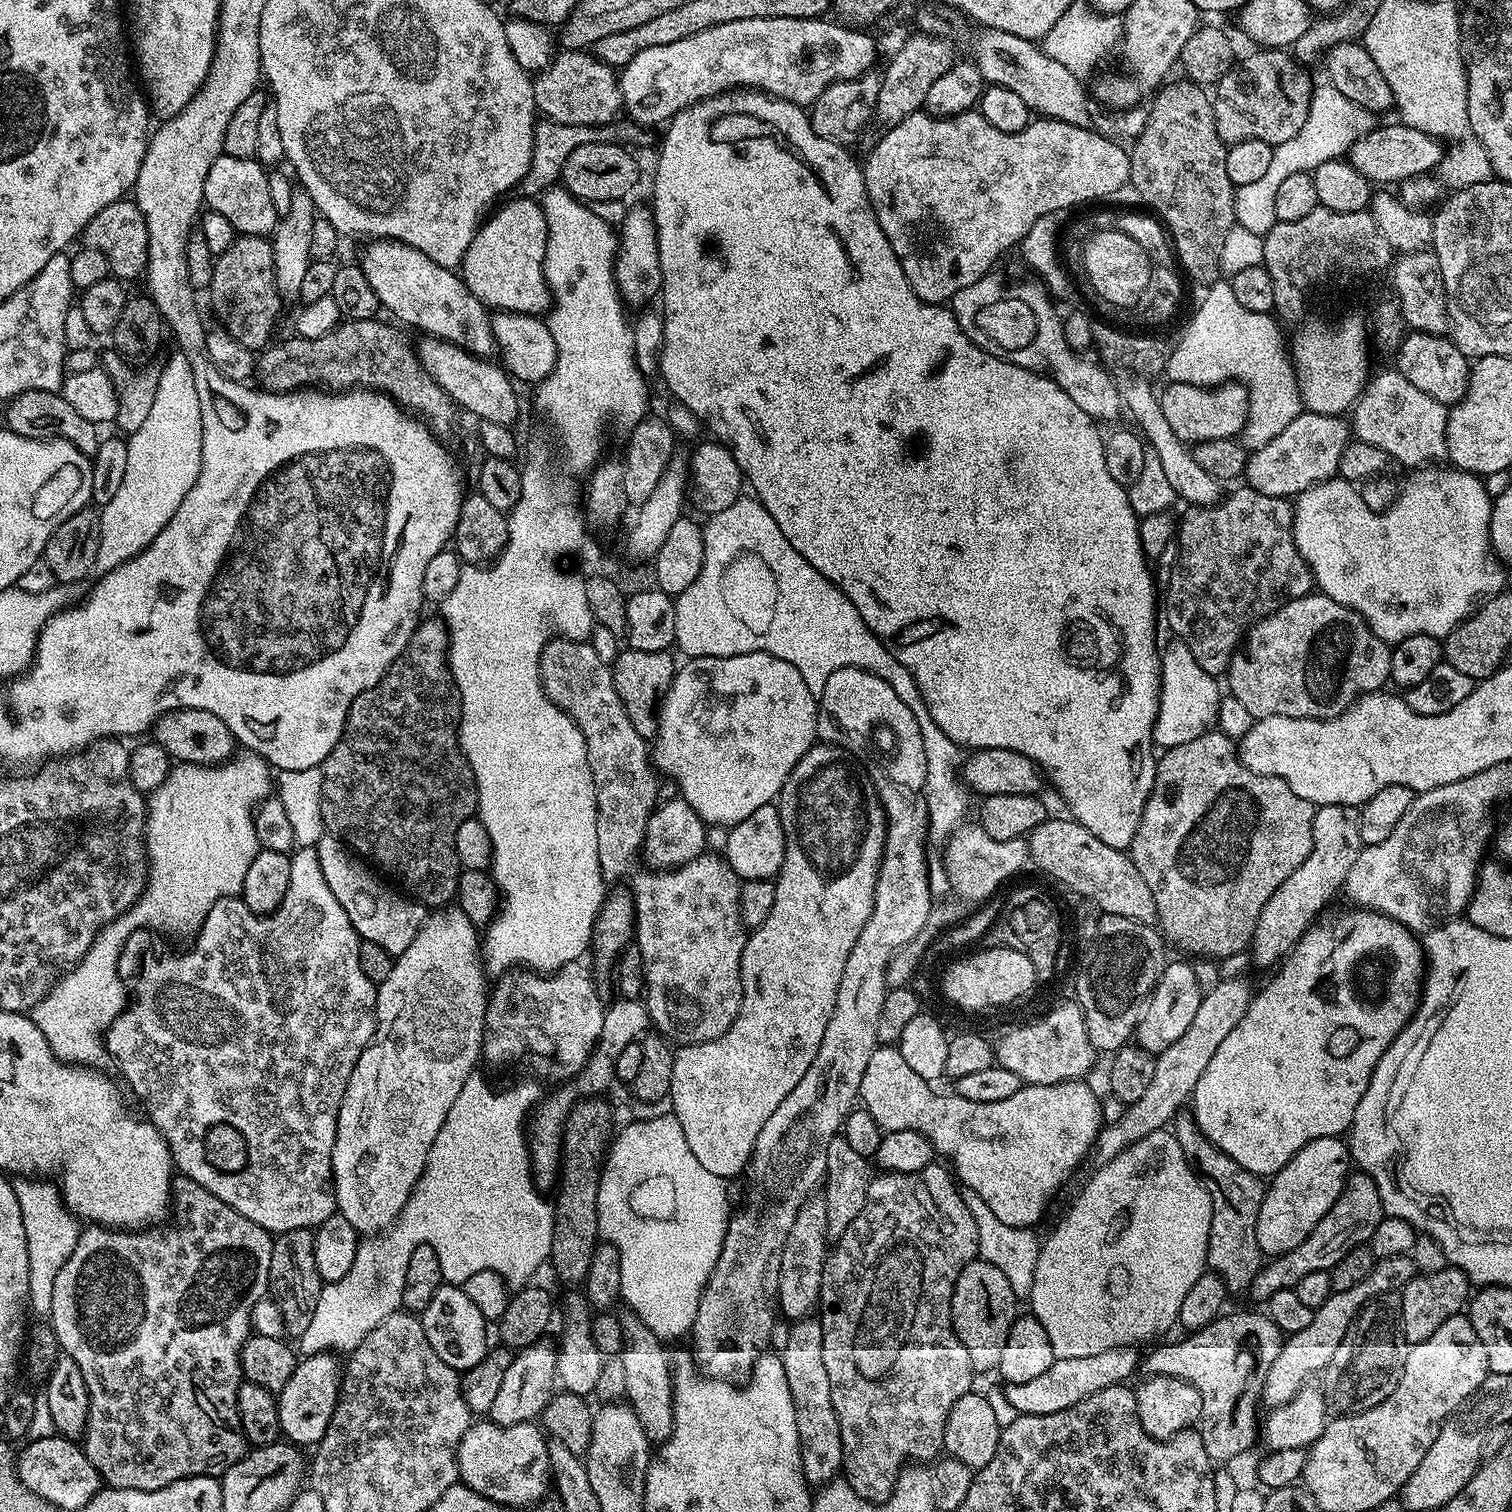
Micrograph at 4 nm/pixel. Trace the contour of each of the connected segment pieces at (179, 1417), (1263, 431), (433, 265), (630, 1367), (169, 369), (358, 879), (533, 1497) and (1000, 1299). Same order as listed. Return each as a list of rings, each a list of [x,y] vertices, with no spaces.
[[[187,1178],[177,1179],[175,1183],[173,1183],[171,1203],[174,1205],[174,1216],[176,1212],[176,1221],[174,1221],[169,1228],[164,1228],[165,1226],[153,1226],[143,1230],[117,1230],[103,1226],[85,1227],[83,1231],[81,1231],[78,1242],[74,1246],[74,1254],[70,1254],[70,1258],[66,1258],[66,1266],[62,1266],[62,1270],[58,1270],[58,1278],[54,1278],[54,1302],[52,1303],[52,1311],[50,1313],[50,1327],[52,1333],[56,1336],[56,1341],[60,1343],[61,1353],[70,1358],[74,1358],[74,1362],[78,1362],[78,1370],[82,1370],[82,1378],[86,1378],[88,1421],[84,1427],[82,1447],[86,1458],[90,1458],[94,1470],[98,1470],[101,1481],[110,1488],[158,1490],[162,1486],[170,1486],[170,1482],[178,1482],[182,1478],[190,1478],[191,1476],[214,1476],[219,1478],[224,1475],[226,1470],[230,1470],[230,1466],[234,1466],[234,1462],[241,1460],[245,1452],[249,1451],[250,1448],[248,1441],[244,1439],[243,1432],[240,1431],[240,1415],[236,1409],[238,1390],[242,1383],[240,1351],[250,1335],[250,1329],[252,1327],[252,1307],[260,1300],[265,1299],[266,1293],[269,1291],[268,1275],[270,1274],[270,1254],[272,1253],[274,1236],[273,1233],[266,1231],[262,1226],[258,1226],[258,1222],[250,1222],[250,1218],[238,1214],[238,1210],[226,1206],[226,1202],[222,1202],[222,1198],[210,1194],[210,1190],[198,1186],[198,1182]]]
[[[1219,280],[1209,285],[1209,288],[1205,291],[1207,292],[1199,304],[1196,312],[1193,314],[1188,326],[1185,328],[1180,340],[1177,339],[1175,346],[1172,349],[1171,356],[1167,360],[1167,366],[1165,368],[1165,377],[1168,376],[1168,380],[1171,383],[1176,384],[1188,384],[1188,385],[1198,385],[1200,387],[1216,387],[1220,384],[1225,383],[1240,383],[1248,392],[1248,414],[1247,422],[1244,424],[1244,428],[1240,435],[1241,444],[1249,452],[1261,449],[1262,446],[1266,446],[1266,443],[1270,442],[1271,439],[1276,438],[1278,434],[1282,432],[1294,420],[1294,418],[1300,416],[1301,412],[1304,410],[1303,404],[1301,402],[1300,391],[1297,388],[1296,374],[1292,368],[1292,363],[1289,360],[1288,352],[1286,349],[1286,344],[1282,342],[1282,336],[1278,326],[1280,326],[1279,321],[1271,313],[1258,313],[1252,312],[1245,309],[1237,302],[1234,295],[1234,291],[1230,286],[1230,282],[1226,280]]]
[[[376,238],[365,244],[368,245],[364,253],[358,257],[360,269],[370,281],[374,294],[378,294],[381,309],[388,311],[393,321],[409,324],[424,336],[445,340],[474,356],[488,358],[497,351],[489,309],[470,294],[463,276],[438,266],[438,262],[426,258],[422,250],[414,250],[414,246],[397,240]]]
[[[631,1310],[619,1313],[618,1319],[622,1326],[624,1347],[620,1349],[622,1367],[626,1373],[626,1403],[638,1414],[638,1422],[642,1422],[642,1430],[646,1430],[649,1442],[663,1442],[670,1438],[674,1426],[674,1406],[672,1405],[672,1372],[670,1356],[664,1353],[665,1341],[660,1340],[644,1322],[639,1320]]]
[[[173,351],[173,356],[165,364],[162,364],[160,377],[158,378],[158,390],[154,394],[154,406],[146,417],[146,423],[137,432],[131,433],[127,437],[127,441],[126,475],[122,478],[122,487],[115,492],[114,498],[110,498],[108,504],[103,505],[100,512],[100,545],[98,546],[96,568],[101,573],[106,573],[112,568],[122,566],[127,560],[133,560],[139,552],[146,550],[146,546],[150,546],[150,542],[154,542],[154,538],[158,538],[158,534],[162,534],[166,522],[170,522],[170,518],[174,518],[174,510],[178,510],[178,506],[182,506],[182,498],[186,498],[190,486],[194,486],[200,473],[200,467],[202,466],[202,410],[198,408],[198,393],[194,390],[194,370],[190,370],[190,362],[186,362],[186,358],[180,351]]]
[[[325,834],[317,842],[315,850],[318,854],[318,862],[322,866],[322,874],[326,878],[326,886],[330,886],[330,894],[338,898],[342,910],[346,910],[346,918],[350,918],[360,939],[382,946],[382,950],[389,952],[393,958],[402,955],[406,946],[414,942],[414,934],[418,934],[418,930],[424,925],[429,909],[420,901],[413,900],[411,896],[381,879],[337,836]]]
[[[473,1422],[466,1430],[466,1434],[458,1446],[456,1461],[460,1471],[460,1480],[463,1484],[494,1502],[510,1506],[513,1510],[527,1509],[528,1505],[535,1504],[549,1495],[548,1440],[545,1433],[535,1423],[498,1426],[491,1422],[485,1422],[485,1424]]]
[[[977,1258],[964,1267],[962,1274],[958,1274],[952,1295],[952,1328],[962,1346],[966,1346],[966,1354],[970,1354],[973,1373],[995,1373],[999,1369],[1006,1337],[1018,1315],[1016,1304],[1018,1297],[1014,1290],[1010,1290],[1010,1282],[1006,1282],[1006,1274],[1002,1274],[998,1266]]]

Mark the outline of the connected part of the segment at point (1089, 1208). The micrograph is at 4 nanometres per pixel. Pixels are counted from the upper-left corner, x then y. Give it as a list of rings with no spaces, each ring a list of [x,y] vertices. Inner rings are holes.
[[[1161,1130],[1154,1134],[1146,1134],[1138,1142],[1134,1142],[1122,1154],[1118,1154],[1110,1162],[1100,1164],[1097,1172],[1084,1184],[1084,1189],[1076,1196],[1072,1209],[1064,1216],[1064,1221],[1047,1237],[1043,1237],[1038,1266],[1034,1270],[1034,1286],[1030,1297],[1031,1315],[1042,1322],[1042,1330],[1050,1338],[1050,1346],[1054,1346],[1056,1359],[1090,1358],[1092,1354],[1102,1354],[1104,1350],[1130,1348],[1140,1346],[1143,1340],[1155,1341],[1171,1324],[1175,1325],[1180,1318],[1182,1302],[1194,1286],[1200,1275],[1206,1271],[1208,1262],[1208,1239],[1210,1238],[1210,1222],[1212,1221],[1212,1199],[1208,1193],[1208,1185],[1203,1183],[1194,1169],[1186,1162],[1186,1154],[1182,1154],[1182,1146],[1178,1146],[1176,1137],[1171,1131]]]

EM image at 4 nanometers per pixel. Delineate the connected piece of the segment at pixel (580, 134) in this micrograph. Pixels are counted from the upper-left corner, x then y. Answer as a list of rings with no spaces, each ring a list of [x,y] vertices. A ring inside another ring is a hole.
[[[627,118],[617,119],[610,124],[603,124],[600,128],[590,126],[566,126],[553,120],[541,119],[534,130],[534,150],[532,151],[532,161],[530,170],[526,170],[523,180],[518,188],[525,197],[536,198],[548,191],[560,180],[560,172],[564,168],[566,158],[578,150],[578,146],[587,144],[622,144],[631,145],[631,140],[636,140],[642,133],[641,125],[632,123]]]

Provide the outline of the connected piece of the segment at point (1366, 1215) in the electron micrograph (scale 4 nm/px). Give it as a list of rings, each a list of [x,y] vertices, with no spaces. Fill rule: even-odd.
[[[1353,1171],[1342,1186],[1342,1194],[1338,1194],[1338,1202],[1326,1210],[1322,1222],[1310,1230],[1308,1237],[1294,1246],[1294,1250],[1271,1257],[1261,1267],[1259,1274],[1252,1280],[1250,1295],[1260,1302],[1267,1302],[1274,1294],[1278,1294],[1278,1290],[1295,1288],[1298,1278],[1306,1278],[1306,1274],[1328,1272],[1350,1250],[1367,1245],[1378,1222],[1385,1215],[1376,1181],[1362,1171]]]

